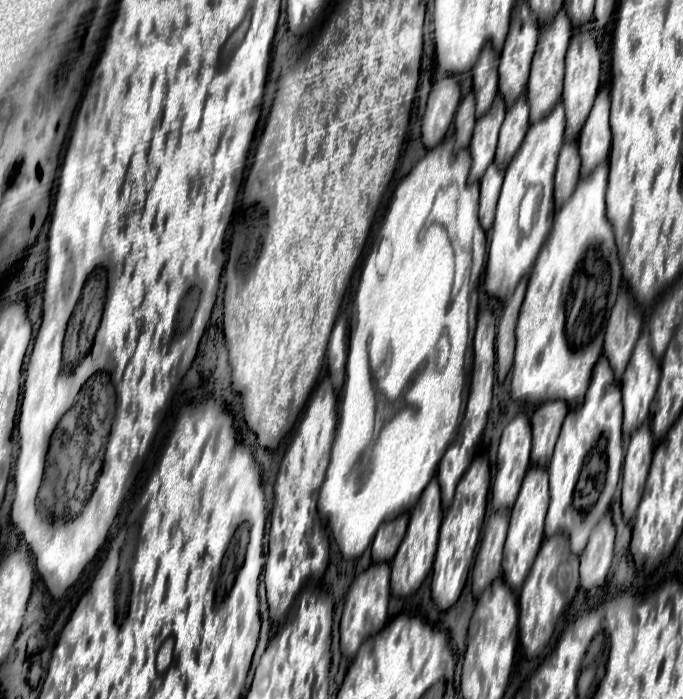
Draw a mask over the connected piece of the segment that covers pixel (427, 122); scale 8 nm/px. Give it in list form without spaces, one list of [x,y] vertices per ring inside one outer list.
[[[454,78],[434,82],[422,118],[422,142],[426,148],[434,148],[444,138],[458,108],[458,102],[460,86],[456,84]]]

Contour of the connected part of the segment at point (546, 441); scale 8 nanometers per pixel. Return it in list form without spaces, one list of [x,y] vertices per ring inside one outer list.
[[[548,400],[548,404],[540,404],[532,414],[532,462],[534,464],[548,466],[566,412],[568,406],[562,400]]]

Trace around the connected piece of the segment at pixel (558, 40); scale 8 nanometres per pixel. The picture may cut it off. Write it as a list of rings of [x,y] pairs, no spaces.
[[[564,8],[560,10],[560,16],[556,16],[556,20],[552,20],[552,24],[548,24],[548,28],[540,28],[538,46],[536,46],[536,54],[532,60],[528,86],[526,86],[528,88],[526,94],[528,94],[528,106],[530,106],[530,122],[538,122],[540,118],[544,118],[562,96],[564,54],[566,54],[570,36],[572,36],[572,24],[570,24]]]

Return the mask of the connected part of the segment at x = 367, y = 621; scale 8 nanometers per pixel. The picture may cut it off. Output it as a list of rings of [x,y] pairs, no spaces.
[[[372,564],[352,582],[348,590],[340,620],[340,648],[348,660],[354,658],[360,642],[370,634],[376,634],[388,620],[388,596],[390,596],[388,576],[390,576],[390,564]]]

